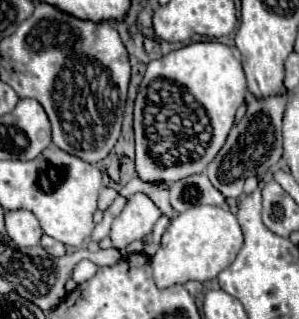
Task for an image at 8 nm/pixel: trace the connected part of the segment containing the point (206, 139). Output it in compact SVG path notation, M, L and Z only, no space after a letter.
M194 42L148 62L134 108L138 176L176 182L202 172L224 146L244 94L242 64L226 44Z

